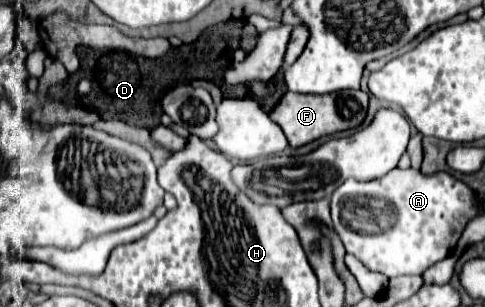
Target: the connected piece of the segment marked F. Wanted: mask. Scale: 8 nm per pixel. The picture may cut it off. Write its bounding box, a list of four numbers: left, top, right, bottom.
[271,89,367,147]

